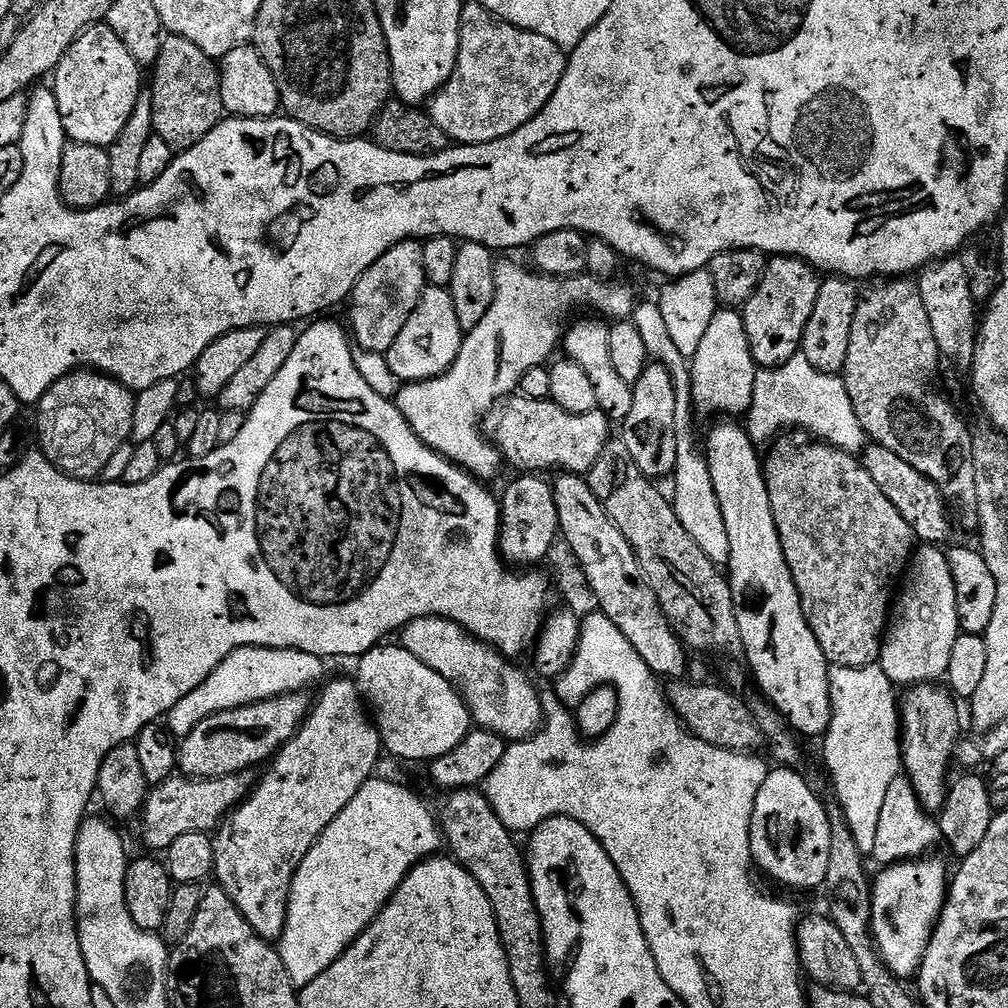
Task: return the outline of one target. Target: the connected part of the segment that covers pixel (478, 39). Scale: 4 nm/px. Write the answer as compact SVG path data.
M474 2L465 3L464 12L460 16L456 69L446 87L432 97L430 115L434 122L438 122L438 126L442 126L449 141L457 145L485 144L506 138L506 134L514 134L514 130L526 126L526 122L530 122L530 118L537 116L546 102L554 98L554 90L558 90L558 82L562 82L567 65L565 49L550 42L550 38L542 38L542 34L534 34L500 20L490 10Z

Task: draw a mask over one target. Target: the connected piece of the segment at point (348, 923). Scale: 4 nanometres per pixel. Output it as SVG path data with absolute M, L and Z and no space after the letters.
M379 778L367 780L362 786L362 790L358 790L358 794L354 794L354 798L350 798L346 810L342 810L342 814L338 814L338 818L334 818L334 822L330 822L330 826L321 834L318 842L314 842L314 846L308 851L306 858L302 858L302 866L298 866L298 870L294 874L294 882L288 899L286 926L278 941L280 957L286 966L286 974L290 974L293 984L303 986L314 982L314 978L321 976L372 925L372 919L388 904L388 899L396 893L408 871L418 864L423 864L425 860L435 857L439 853L436 852L439 848L442 848L442 833L437 813L433 809L431 812L410 789L403 788L402 785L395 784L392 780L379 780Z

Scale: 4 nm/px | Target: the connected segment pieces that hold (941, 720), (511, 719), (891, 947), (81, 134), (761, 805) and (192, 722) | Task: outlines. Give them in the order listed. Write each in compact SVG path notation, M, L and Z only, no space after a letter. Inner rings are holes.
M936 682L918 684L907 689L902 696L902 747L903 747L903 775L912 783L921 806L929 814L939 813L948 797L950 775L948 767L954 764L954 757L961 739L960 712L956 709L957 697L953 696L947 687Z
M423 616L404 625L398 640L406 650L418 658L418 661L424 662L426 666L437 671L442 678L448 679L455 686L456 691L467 704L476 728L485 728L487 732L503 736L508 742L526 740L540 731L544 711L540 705L538 688L528 681L528 676L522 669L512 665L515 663L509 657L500 655L491 644L484 643L477 636L471 636L460 624L455 624L453 620L441 616Z
M920 858L915 862L885 867L880 872L881 876L875 877L872 885L872 939L878 945L880 957L898 978L915 977L919 973L920 964L926 954L926 946L930 942L932 931L936 929L936 922L944 908L944 901L948 898L950 868L948 872L947 866L942 861L928 859L930 858Z
M107 23L93 24L85 32L81 32L70 50L60 59L60 65L54 73L58 114L62 114L62 126L69 141L99 148L107 148L113 144L118 134L122 134L122 126L126 126L130 114L134 114L134 106L142 91L140 72L142 65L132 57L130 50L126 50L126 46L122 46L122 38L118 38L118 34L114 34L114 30L110 30Z
M776 766L769 771L762 790L754 806L750 822L750 846L752 858L757 869L760 868L772 880L785 884L788 888L816 888L823 885L826 878L826 866L830 866L830 822L825 801L820 801L812 793L812 788L800 777L799 771Z
M239 648L214 669L210 678L206 678L206 682L198 686L198 690L190 690L190 694L186 694L186 698L182 698L178 706L169 710L166 727L173 736L183 738L190 734L190 730L194 730L194 726L198 726L198 722L210 718L215 712L308 690L323 674L324 664L321 657L293 648Z

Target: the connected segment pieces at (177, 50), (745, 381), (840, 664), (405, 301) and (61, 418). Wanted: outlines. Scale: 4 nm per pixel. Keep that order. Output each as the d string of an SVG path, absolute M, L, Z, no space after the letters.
M165 35L162 54L158 54L151 72L154 133L170 145L173 153L185 152L202 142L202 138L206 138L206 134L210 134L210 130L225 119L219 63L213 57L202 54L194 42L186 42L186 38L181 36Z
M718 310L714 314L702 342L698 342L698 350L691 353L690 367L697 413L721 412L724 418L740 418L747 413L754 395L757 366L750 354L744 318L739 311Z
M777 439L771 445L772 453L763 461L764 477L770 490L770 506L774 510L782 554L786 554L786 566L790 566L806 622L814 630L814 638L818 638L818 646L822 646L829 665L837 669L875 665L890 624L894 593L912 559L914 537L910 526L894 510L894 502L878 490L874 478L866 474L863 463L855 455L823 442L795 444L784 439Z
M413 238L386 250L386 254L358 278L350 297L350 332L359 351L387 354L398 334L402 334L402 326L406 326L410 314L414 314L425 287L421 241Z
M77 370L63 376L40 399L35 409L44 439L42 451L50 463L75 480L95 481L120 444L132 440L135 395L119 380L95 370Z

